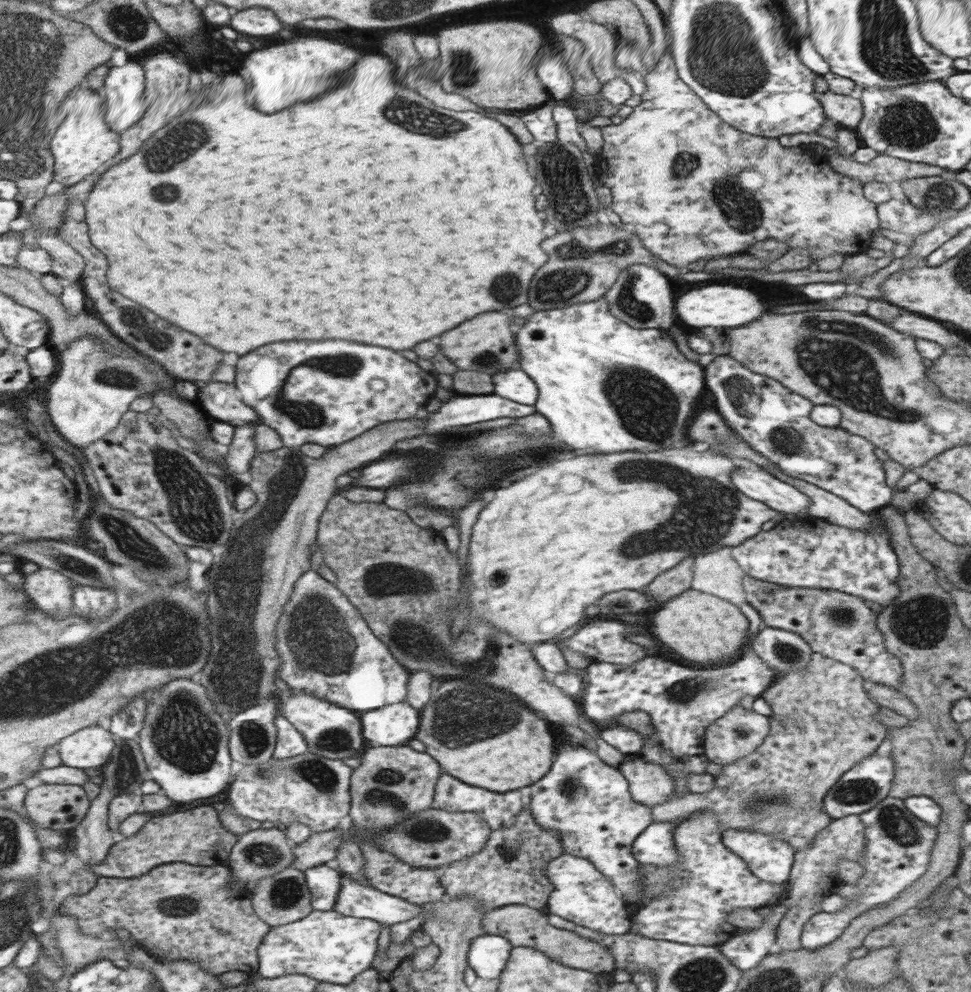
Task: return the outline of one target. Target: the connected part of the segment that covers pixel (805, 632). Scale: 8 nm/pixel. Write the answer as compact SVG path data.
M746 574L743 575L743 589L746 602L759 612L764 626L798 633L809 641L814 653L824 653L849 664L866 681L894 689L901 686L903 664L894 653L886 652L883 632L876 628L876 614L862 597L832 589L788 588Z

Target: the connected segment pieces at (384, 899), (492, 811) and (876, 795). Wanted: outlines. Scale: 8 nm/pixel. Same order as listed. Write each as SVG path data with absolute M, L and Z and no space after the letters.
M341 873L344 884L335 909L346 916L368 918L392 926L412 920L422 912L420 905L380 892L372 886L364 886L346 873Z
M442 776L435 787L433 808L446 810L446 812L476 812L484 816L484 820L489 824L492 830L510 828L517 822L518 816L522 813L522 796L520 790L514 792L490 792L490 790L480 790L478 786L464 784L456 780L454 776Z
M878 754L866 756L854 769L846 772L837 780L829 794L825 796L824 806L826 814L833 819L839 819L848 815L861 815L872 808L877 807L882 800L890 795L893 780L897 776L897 762L894 762L891 754Z

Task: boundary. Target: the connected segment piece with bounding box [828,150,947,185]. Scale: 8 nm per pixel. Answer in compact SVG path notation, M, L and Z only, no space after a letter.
M834 150L828 155L833 169L844 176L853 177L861 182L903 182L914 178L940 176L947 168L940 168L933 164L915 163L900 160L885 154L879 154L870 162L859 163L853 158L846 158Z

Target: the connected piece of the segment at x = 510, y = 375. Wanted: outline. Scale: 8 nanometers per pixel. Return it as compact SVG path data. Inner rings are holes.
M504 370L494 378L494 394L510 398L520 404L534 406L536 404L536 384L522 370Z

